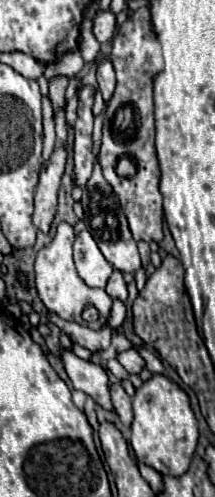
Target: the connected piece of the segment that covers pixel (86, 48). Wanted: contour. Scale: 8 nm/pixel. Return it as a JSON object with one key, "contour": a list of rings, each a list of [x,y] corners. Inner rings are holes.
{"contour":[[[83,19],[81,23],[81,37],[79,37],[79,51],[85,61],[95,61],[99,53],[99,41],[91,33],[91,19]]]}

